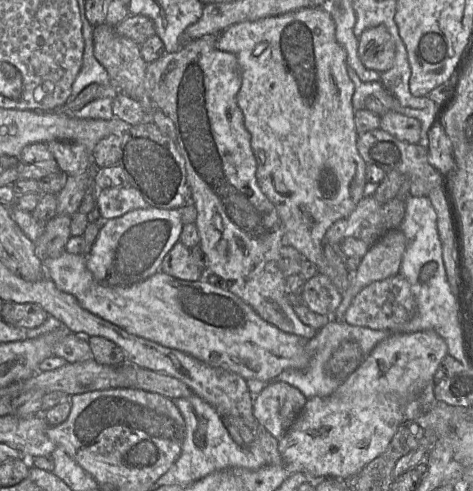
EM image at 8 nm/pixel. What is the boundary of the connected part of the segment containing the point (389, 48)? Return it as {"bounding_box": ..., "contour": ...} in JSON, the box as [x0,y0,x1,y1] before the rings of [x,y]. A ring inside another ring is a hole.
{"bounding_box":[358,25,396,73],"contour":[[[384,25],[370,27],[358,38],[358,55],[365,67],[383,73],[395,62],[396,45]]]}

